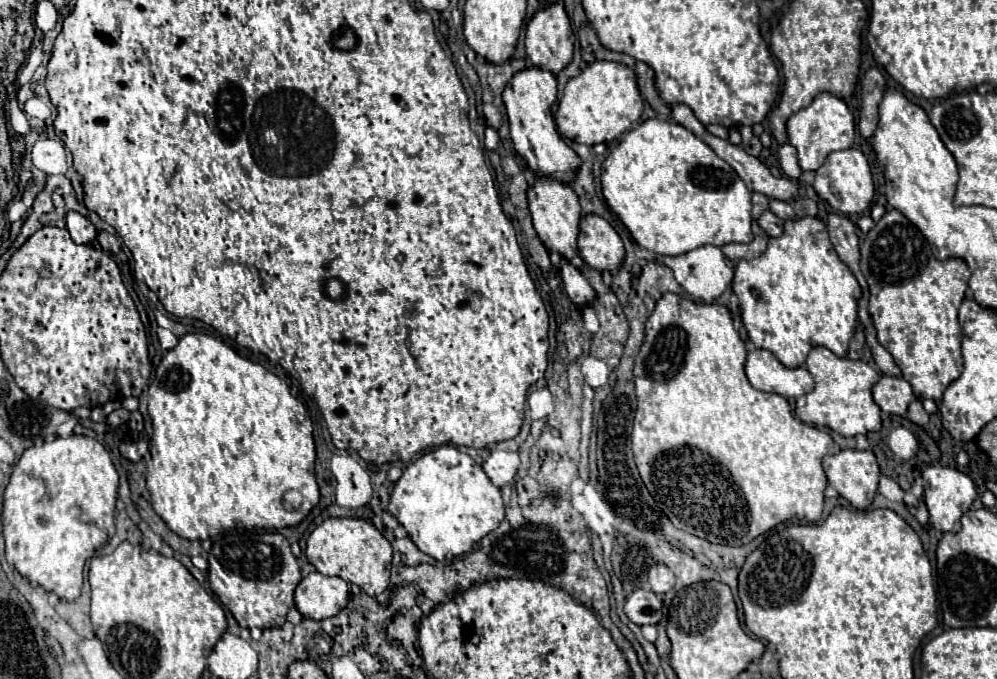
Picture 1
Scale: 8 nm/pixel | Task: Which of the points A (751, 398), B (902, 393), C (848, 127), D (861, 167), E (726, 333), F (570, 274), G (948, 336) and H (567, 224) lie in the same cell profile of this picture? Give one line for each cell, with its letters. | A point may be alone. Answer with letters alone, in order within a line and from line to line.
A E
B
C
D
F
G
H

